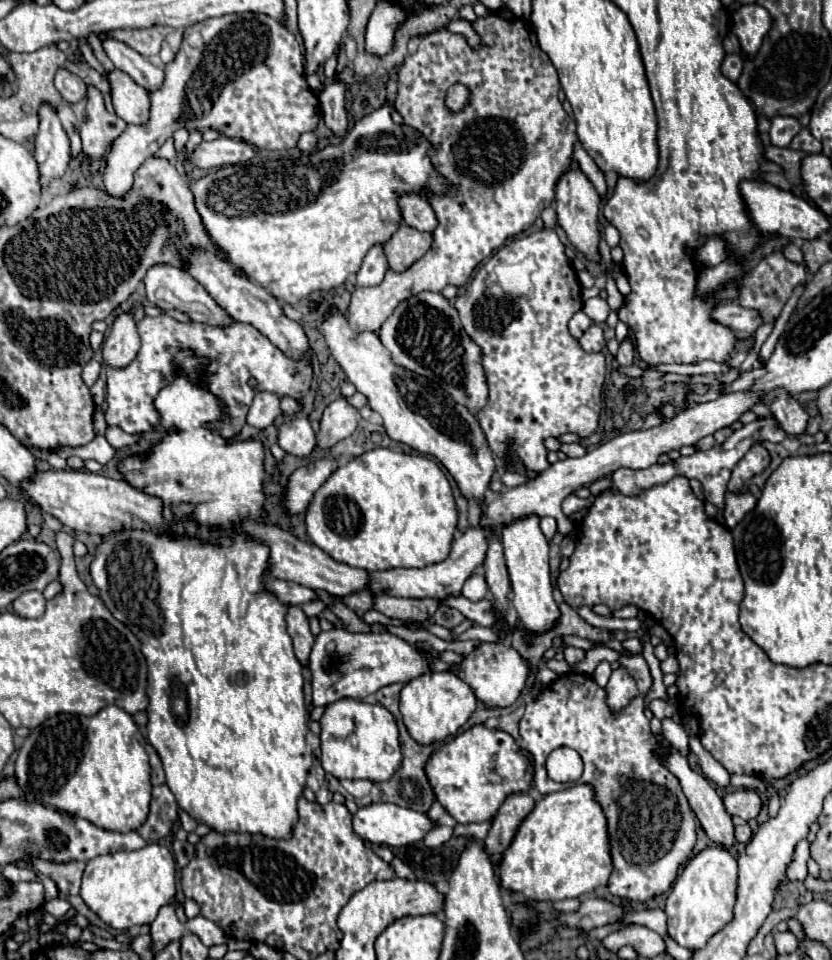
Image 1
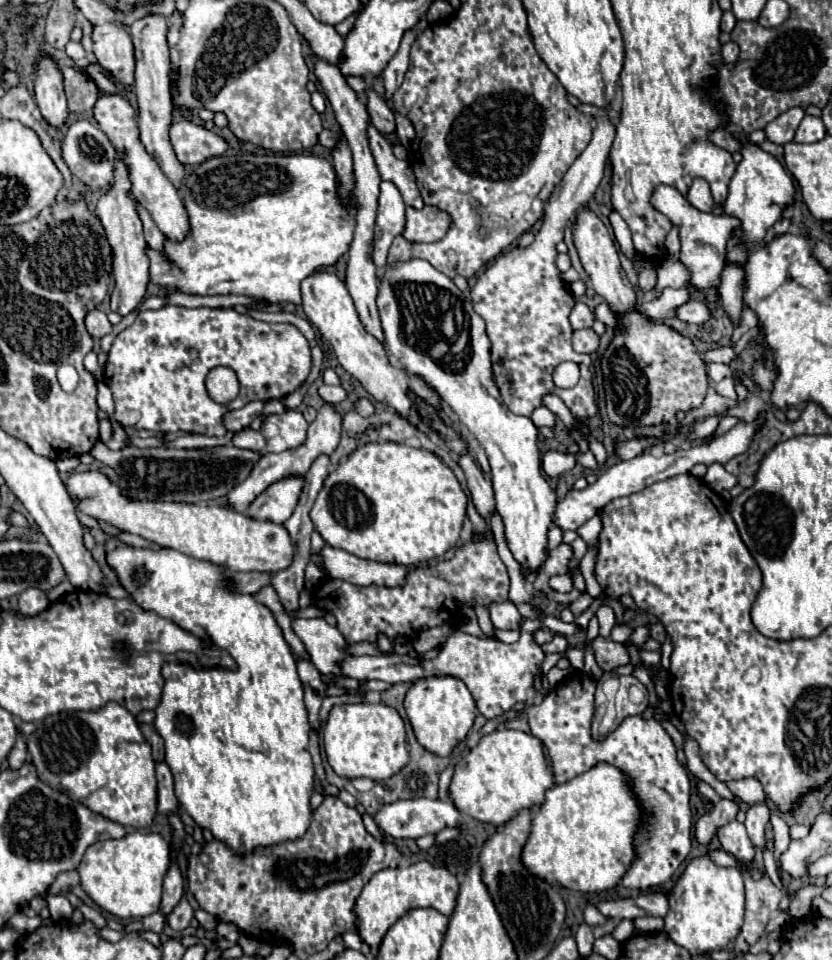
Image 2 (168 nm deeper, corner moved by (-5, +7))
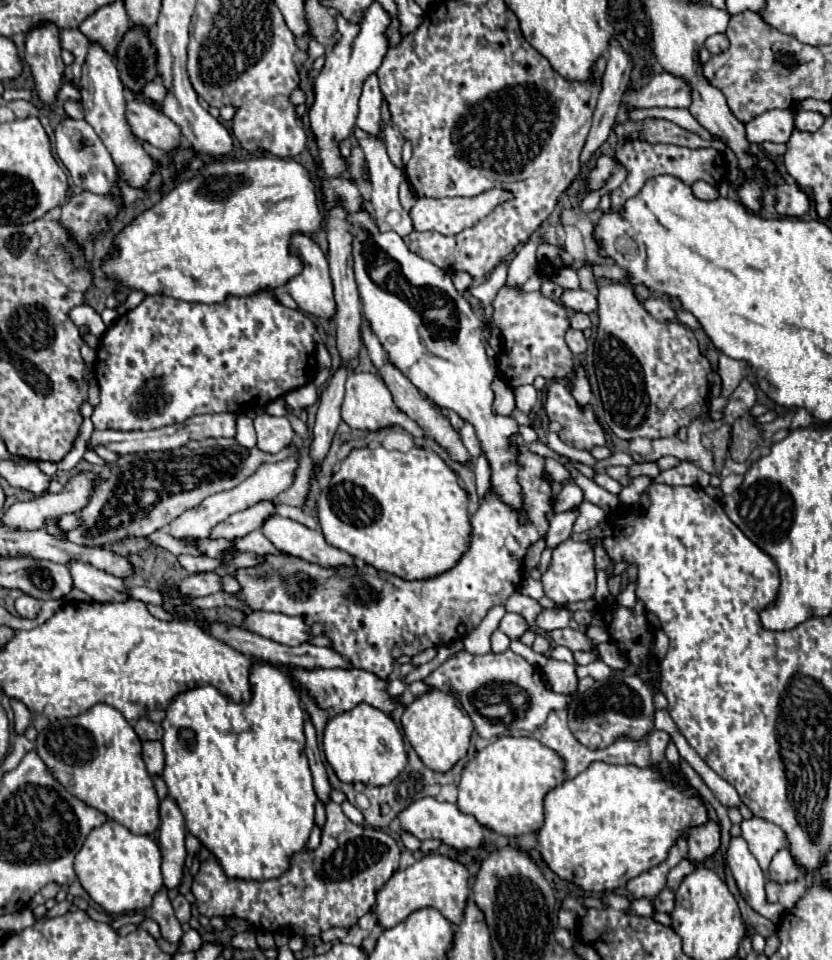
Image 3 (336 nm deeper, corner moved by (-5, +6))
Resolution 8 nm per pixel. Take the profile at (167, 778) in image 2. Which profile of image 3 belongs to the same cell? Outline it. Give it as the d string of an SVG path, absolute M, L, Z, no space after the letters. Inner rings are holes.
M142 742L142 756L150 776L162 776L164 772L164 750L160 742Z

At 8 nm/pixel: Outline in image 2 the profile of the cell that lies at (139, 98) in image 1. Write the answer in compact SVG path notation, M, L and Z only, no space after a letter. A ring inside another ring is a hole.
M106 21L102 25L92 25L90 39L98 63L106 71L116 75L116 79L130 95L134 85L132 65L136 63L134 63L134 49L128 27L124 23L112 23L112 21Z

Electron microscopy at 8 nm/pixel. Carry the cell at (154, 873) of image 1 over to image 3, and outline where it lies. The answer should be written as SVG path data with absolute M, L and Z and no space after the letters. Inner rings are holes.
M108 820L90 832L74 860L74 870L90 898L114 916L128 912L150 912L152 898L164 886L158 844L150 836L132 834L126 826L114 820Z

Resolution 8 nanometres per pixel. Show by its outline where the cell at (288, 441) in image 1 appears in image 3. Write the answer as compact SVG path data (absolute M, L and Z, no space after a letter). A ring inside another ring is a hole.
M260 414L254 418L254 428L258 436L258 448L268 454L278 454L282 448L290 446L296 438L296 432L288 418L276 418Z

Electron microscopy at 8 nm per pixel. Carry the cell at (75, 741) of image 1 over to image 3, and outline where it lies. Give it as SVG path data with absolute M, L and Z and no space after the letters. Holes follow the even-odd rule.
M96 704L88 712L74 716L74 718L62 718L54 720L48 728L44 728L36 738L36 752L42 758L42 762L48 766L50 774L76 798L80 798L84 804L104 812L110 820L120 822L134 834L152 834L158 824L158 796L156 788L152 784L150 774L146 772L144 760L142 760L142 742L136 736L134 728L126 722L126 718L108 704Z

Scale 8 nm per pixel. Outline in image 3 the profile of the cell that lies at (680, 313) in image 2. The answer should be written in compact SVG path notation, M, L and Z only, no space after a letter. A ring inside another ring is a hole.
M648 298L644 302L644 308L656 318L656 320L676 320L676 310L662 298Z

